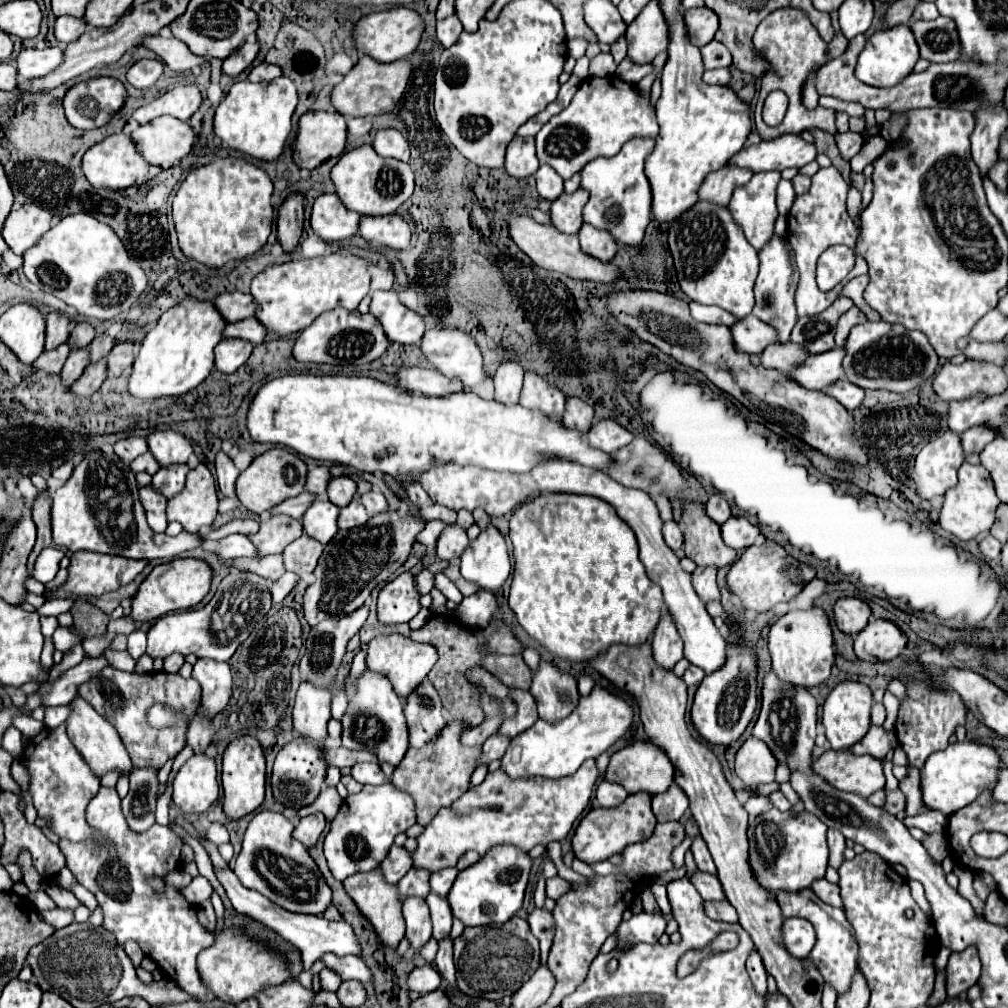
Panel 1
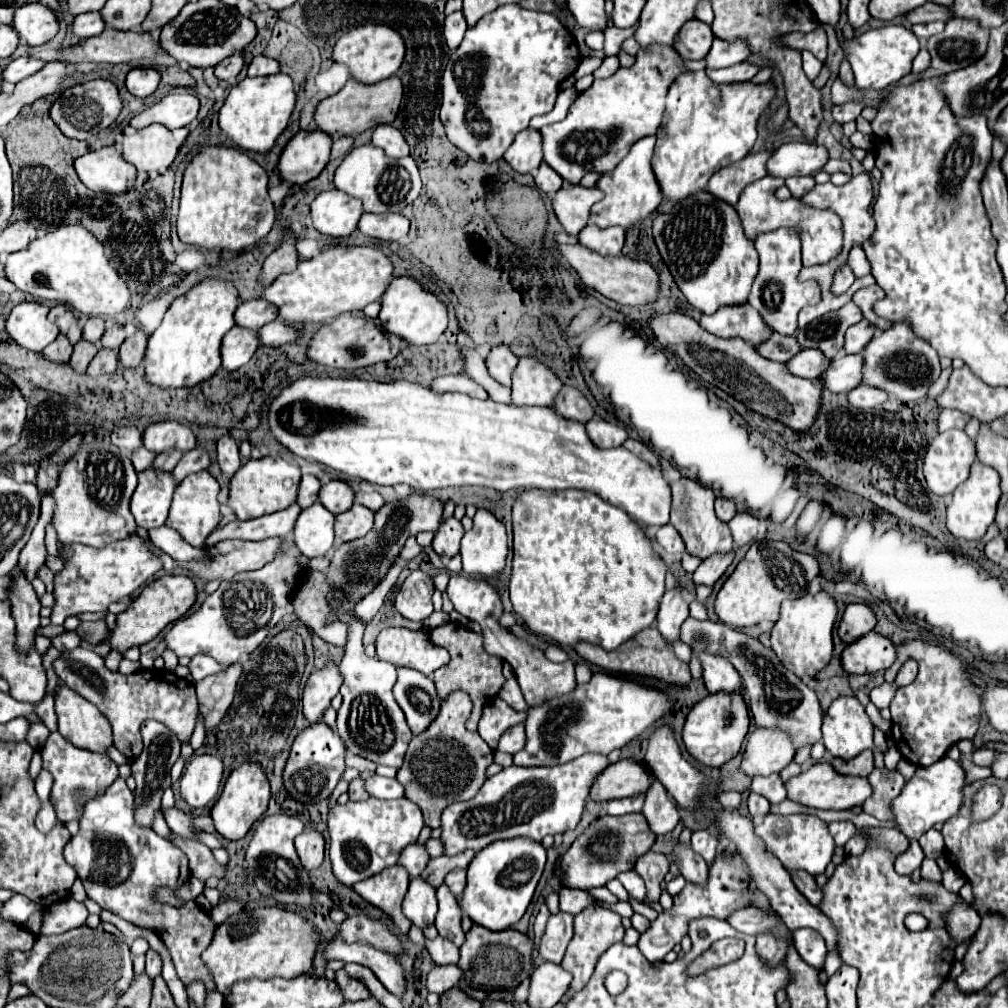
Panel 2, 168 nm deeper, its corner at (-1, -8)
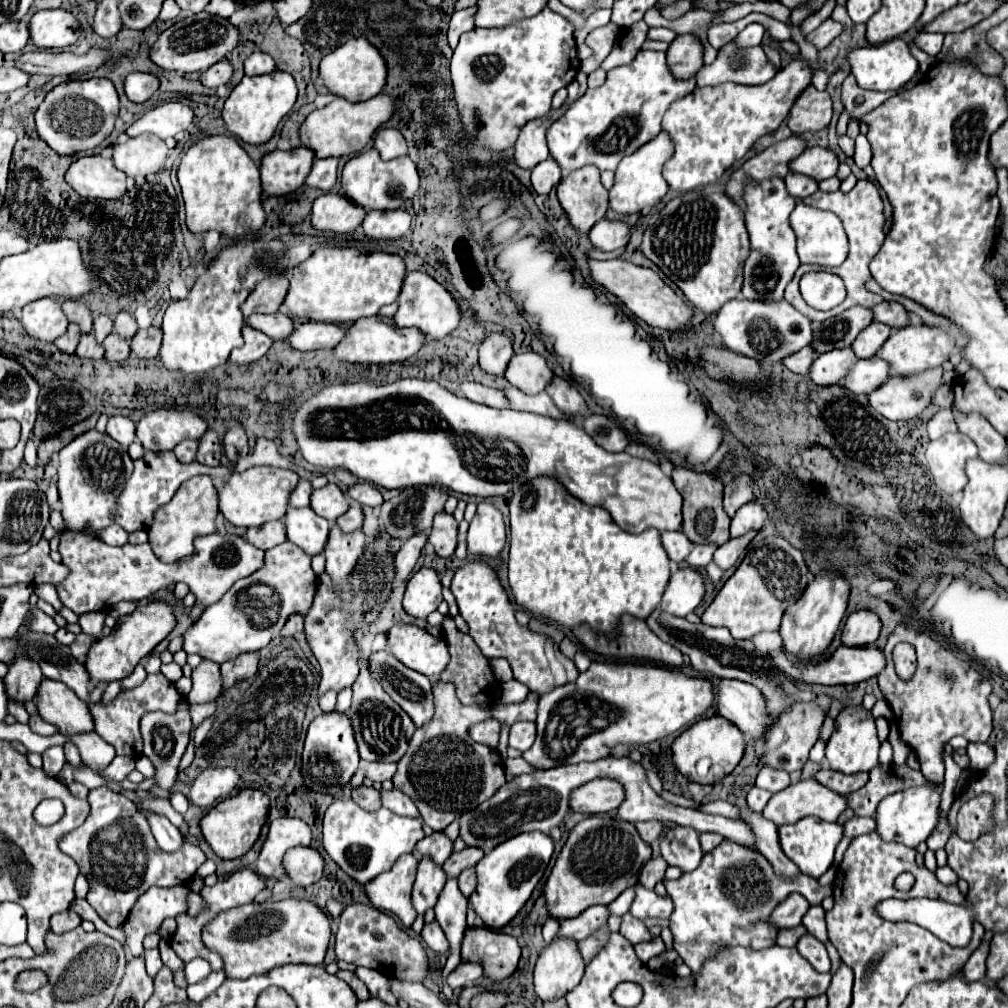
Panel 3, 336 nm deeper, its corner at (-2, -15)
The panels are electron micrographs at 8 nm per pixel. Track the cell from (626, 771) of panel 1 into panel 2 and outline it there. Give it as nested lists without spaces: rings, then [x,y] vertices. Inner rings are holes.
[[[621,759],[617,763],[609,765],[607,769],[603,769],[595,777],[589,797],[597,803],[631,797],[635,793],[645,793],[647,785],[651,785],[653,779],[655,777],[651,775],[651,771],[645,765],[641,765],[637,761]]]

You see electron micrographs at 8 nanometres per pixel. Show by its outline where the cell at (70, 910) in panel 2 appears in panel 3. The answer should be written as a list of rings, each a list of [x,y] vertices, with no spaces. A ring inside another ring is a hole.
[[[66,910],[66,912],[54,914],[54,916],[50,918],[50,930],[56,932],[56,934],[70,932],[70,930],[78,928],[80,924],[82,924],[82,918],[80,918],[74,910]]]

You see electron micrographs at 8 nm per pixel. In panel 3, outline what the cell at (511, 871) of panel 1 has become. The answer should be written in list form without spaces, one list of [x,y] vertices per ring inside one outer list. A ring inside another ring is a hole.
[[[526,832],[512,840],[506,840],[504,844],[498,844],[476,864],[478,886],[468,900],[484,926],[492,930],[502,930],[524,908],[534,888],[542,880],[552,852],[554,842],[550,840],[550,836],[542,832]]]

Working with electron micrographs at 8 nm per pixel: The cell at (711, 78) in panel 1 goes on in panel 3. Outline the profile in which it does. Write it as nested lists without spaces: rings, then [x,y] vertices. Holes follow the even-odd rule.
[[[730,46],[718,52],[718,58],[710,66],[702,66],[696,74],[698,86],[716,86],[724,82],[734,84],[764,84],[774,78],[776,68],[768,62],[760,46],[740,50]]]

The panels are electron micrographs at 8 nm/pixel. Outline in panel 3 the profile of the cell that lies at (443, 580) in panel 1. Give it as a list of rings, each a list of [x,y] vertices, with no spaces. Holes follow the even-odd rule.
[[[466,562],[462,564],[450,586],[452,594],[456,596],[458,608],[462,618],[470,626],[470,636],[482,650],[486,658],[506,658],[512,666],[514,678],[528,686],[530,692],[546,694],[554,686],[562,686],[568,682],[574,682],[578,676],[578,670],[572,660],[564,658],[558,650],[558,646],[540,634],[530,632],[528,628],[522,628],[514,618],[514,608],[508,602],[508,596],[496,576],[496,572],[484,564],[484,562]]]

